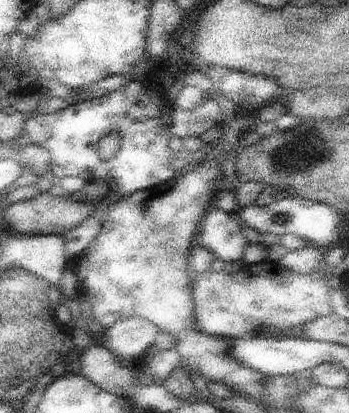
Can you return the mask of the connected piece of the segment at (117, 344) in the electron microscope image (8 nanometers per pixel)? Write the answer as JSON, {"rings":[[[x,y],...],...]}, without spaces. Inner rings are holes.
{"rings":[[[133,316],[116,321],[105,333],[103,343],[115,356],[140,360],[157,341],[160,329],[146,318]]]}

